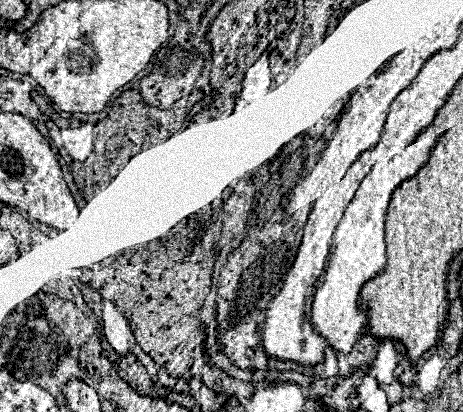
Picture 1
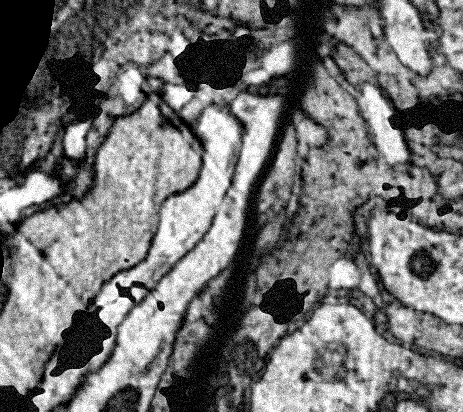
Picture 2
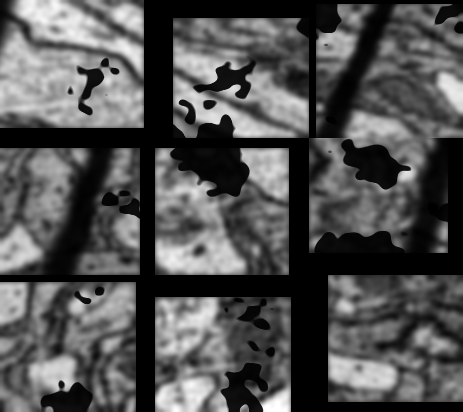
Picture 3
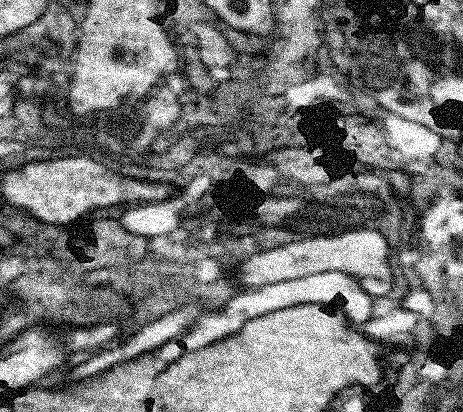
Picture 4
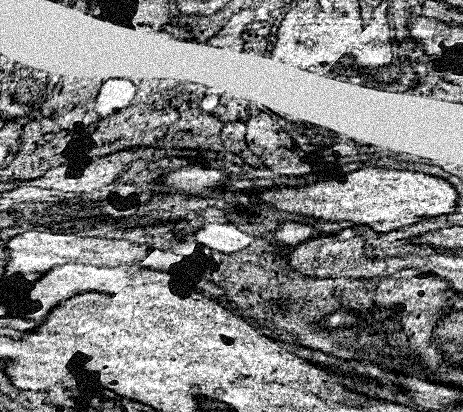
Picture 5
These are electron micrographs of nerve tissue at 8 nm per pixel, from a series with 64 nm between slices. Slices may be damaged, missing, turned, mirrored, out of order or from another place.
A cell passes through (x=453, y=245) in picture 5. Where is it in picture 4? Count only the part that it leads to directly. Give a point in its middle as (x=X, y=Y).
(x=0, y=237)

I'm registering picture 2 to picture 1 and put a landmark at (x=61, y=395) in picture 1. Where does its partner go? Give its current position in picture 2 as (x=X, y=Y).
(x=447, y=71)

